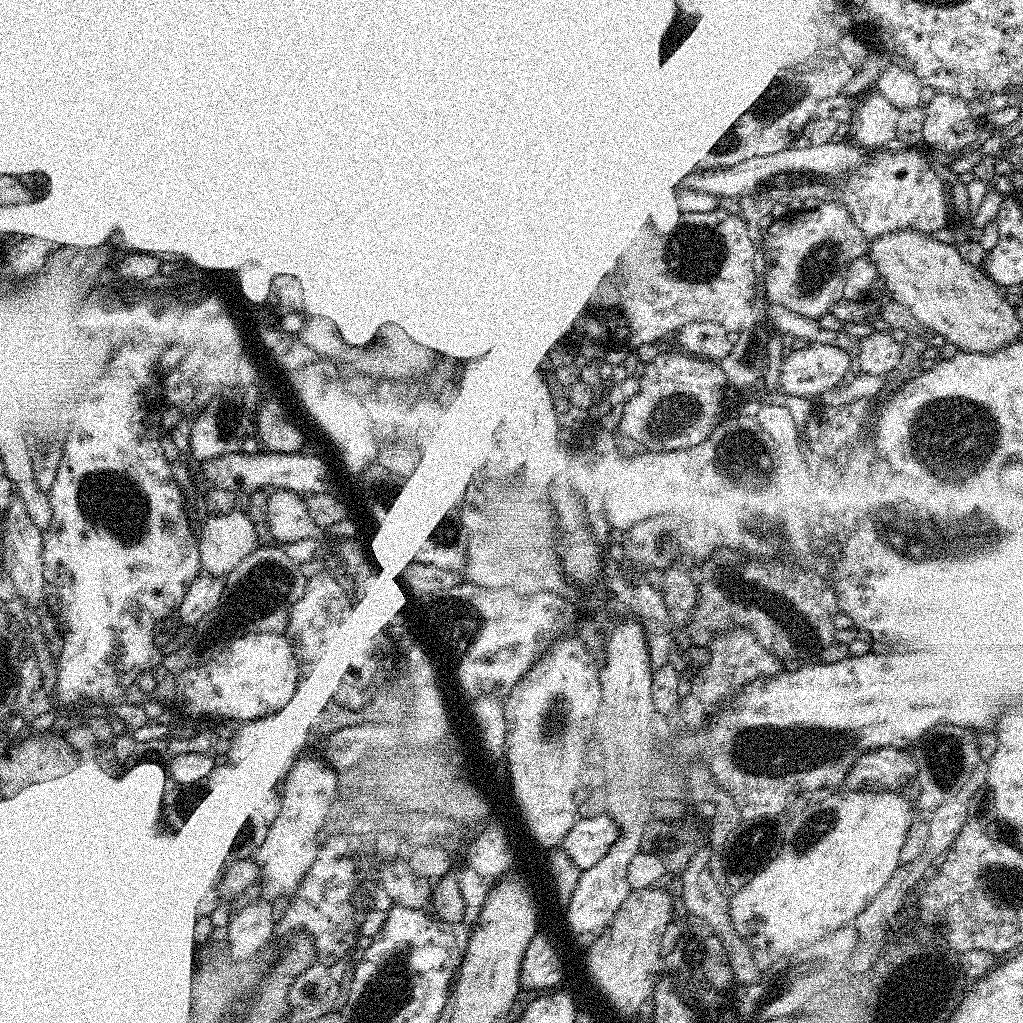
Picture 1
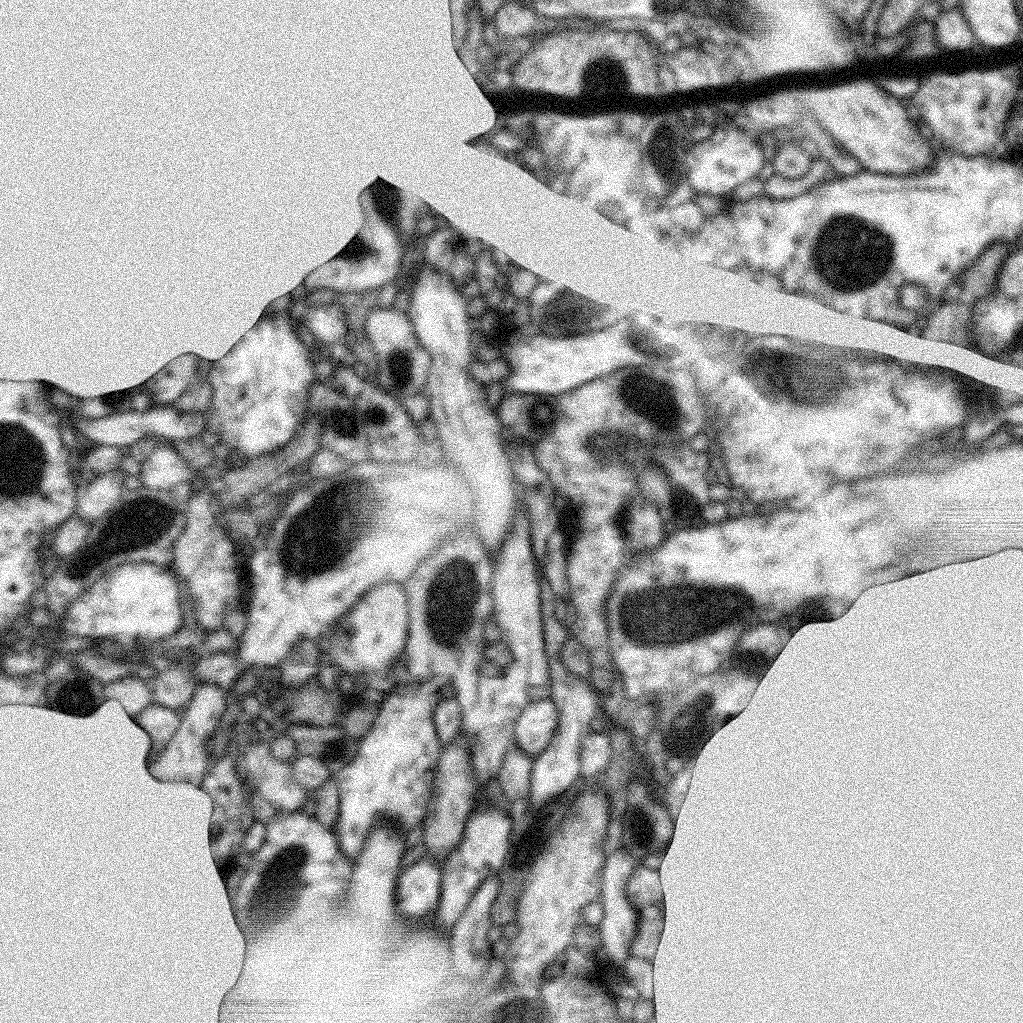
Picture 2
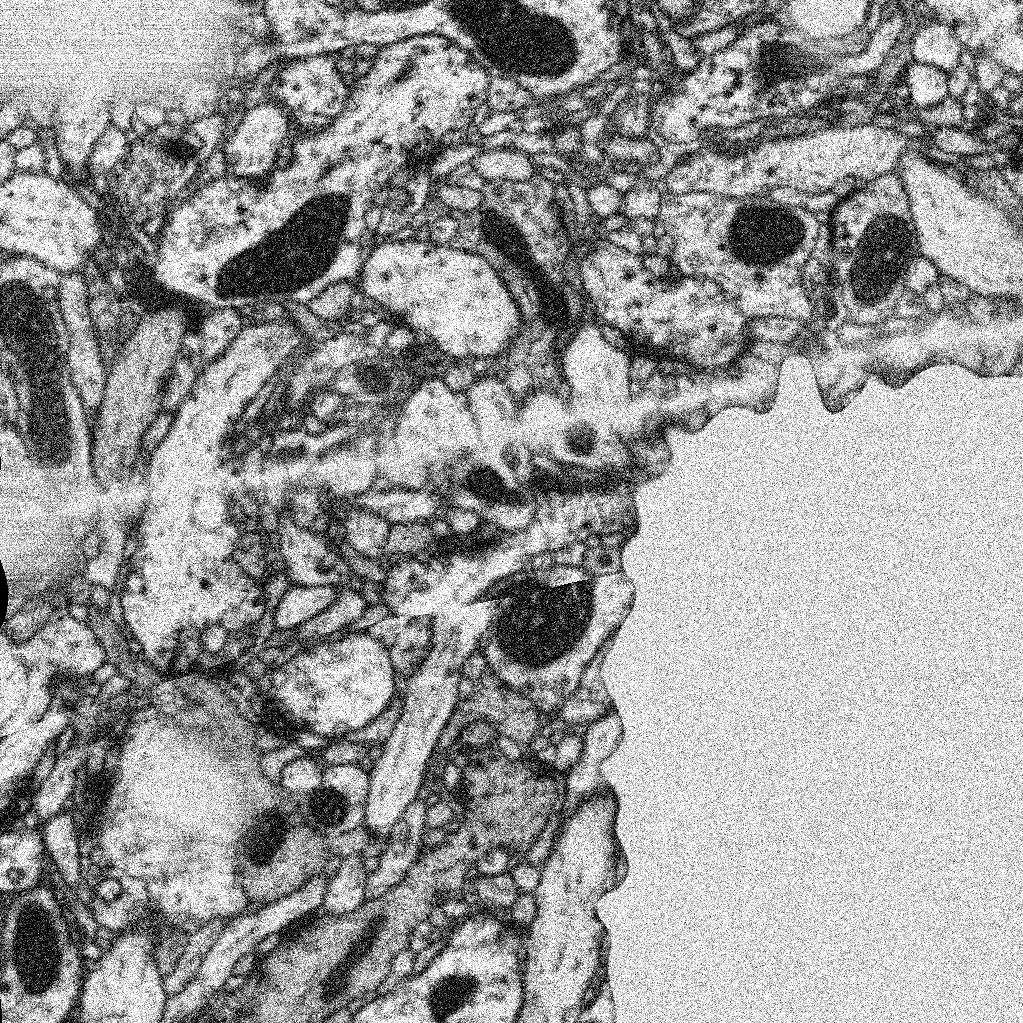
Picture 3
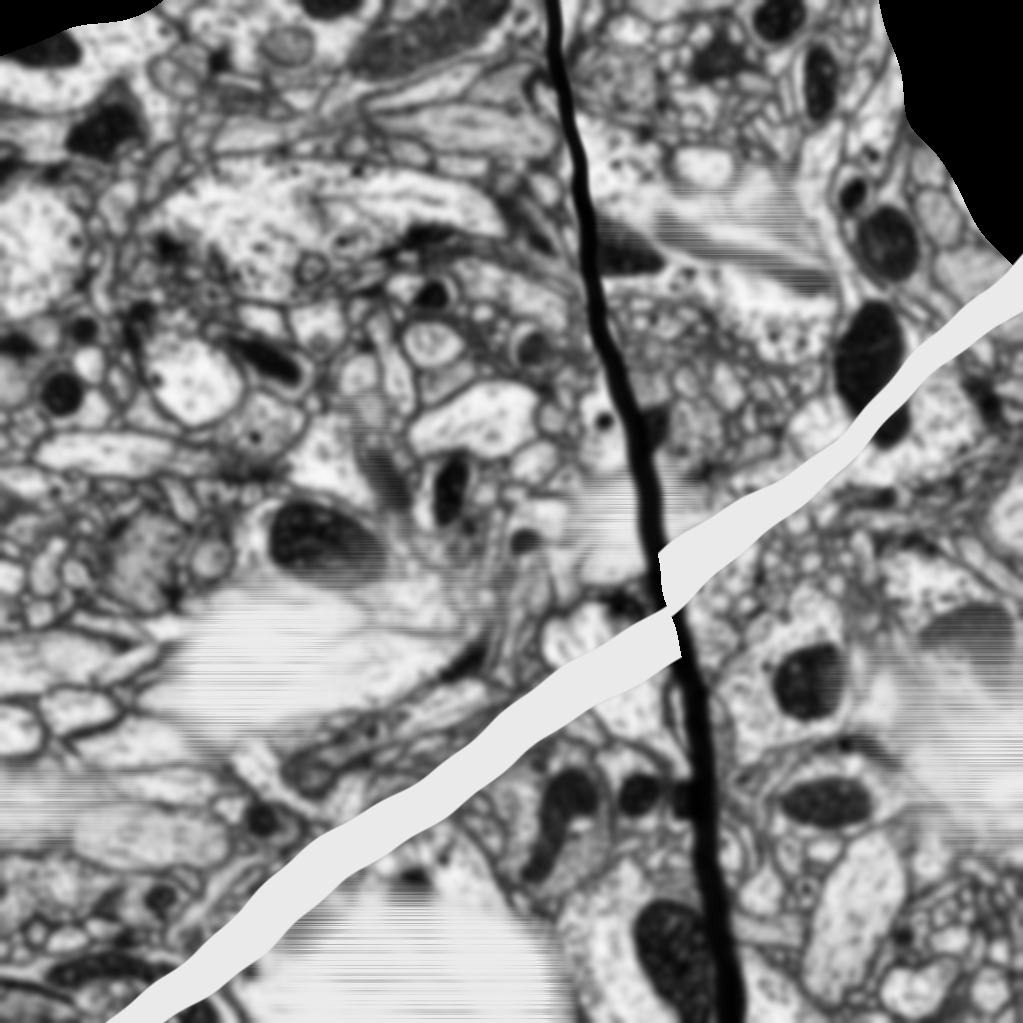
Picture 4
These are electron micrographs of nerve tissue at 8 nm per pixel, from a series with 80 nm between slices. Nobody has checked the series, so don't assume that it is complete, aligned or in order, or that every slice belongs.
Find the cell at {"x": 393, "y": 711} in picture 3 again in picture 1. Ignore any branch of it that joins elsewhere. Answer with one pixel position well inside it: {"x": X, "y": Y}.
{"x": 250, "y": 741}

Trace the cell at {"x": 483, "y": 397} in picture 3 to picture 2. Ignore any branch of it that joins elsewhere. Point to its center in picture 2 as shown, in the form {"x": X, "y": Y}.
{"x": 329, "y": 322}

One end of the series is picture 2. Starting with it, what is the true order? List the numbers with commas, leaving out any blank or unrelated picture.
2, 1, 4, 3

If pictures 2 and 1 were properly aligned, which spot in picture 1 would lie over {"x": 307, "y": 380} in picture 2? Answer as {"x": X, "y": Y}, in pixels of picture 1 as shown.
{"x": 373, "y": 472}

